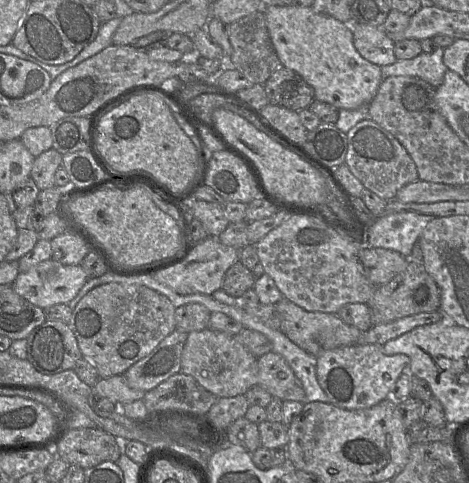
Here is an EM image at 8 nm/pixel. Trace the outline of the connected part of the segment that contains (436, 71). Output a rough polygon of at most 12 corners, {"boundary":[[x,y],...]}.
{"boundary":[[444,49],[380,66],[382,79],[418,77],[434,88],[448,68]]}

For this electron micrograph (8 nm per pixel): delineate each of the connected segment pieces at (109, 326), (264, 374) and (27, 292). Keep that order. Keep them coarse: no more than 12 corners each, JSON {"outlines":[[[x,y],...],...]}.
{"outlines":[[[96,286],[68,325],[99,378],[124,374],[176,329],[165,295]],[[279,354],[258,358],[258,385],[281,401],[308,403]],[[53,259],[19,273],[15,292],[41,309],[68,304],[87,282]]]}

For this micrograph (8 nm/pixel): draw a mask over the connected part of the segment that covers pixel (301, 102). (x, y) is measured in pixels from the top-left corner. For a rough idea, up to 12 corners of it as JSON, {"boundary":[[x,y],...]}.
{"boundary":[[284,66],[264,83],[269,104],[299,112],[314,89]]}

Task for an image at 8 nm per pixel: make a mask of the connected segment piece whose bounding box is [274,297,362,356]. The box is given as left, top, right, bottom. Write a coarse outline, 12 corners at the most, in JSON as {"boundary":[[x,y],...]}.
{"boundary":[[284,297],[280,331],[313,356],[362,343],[336,314],[309,312]]}

